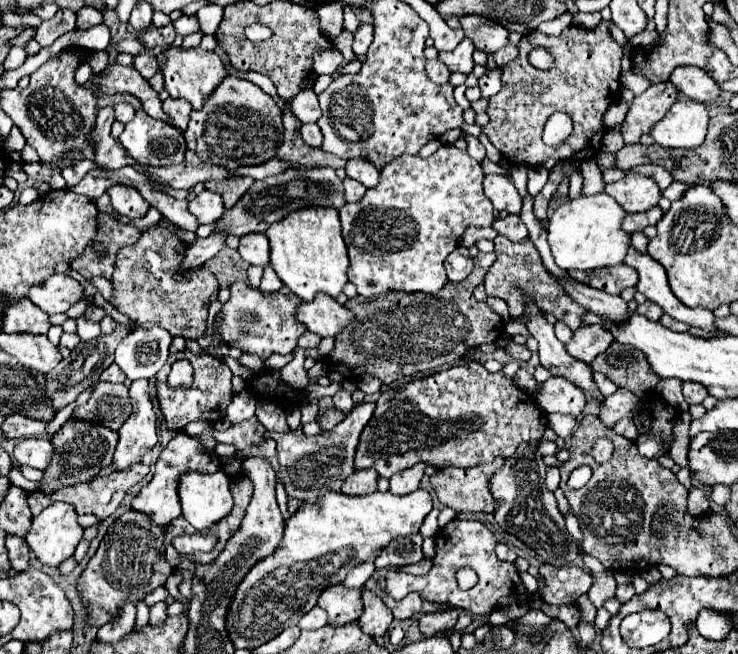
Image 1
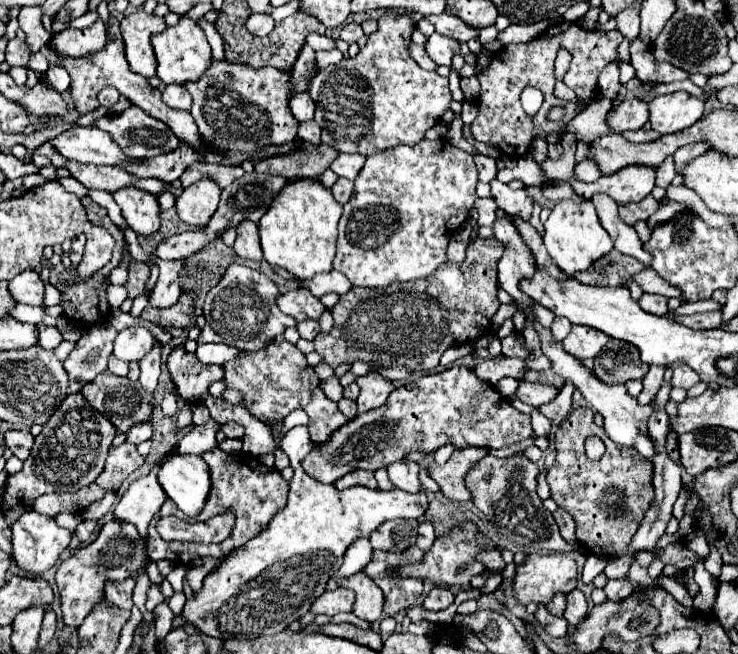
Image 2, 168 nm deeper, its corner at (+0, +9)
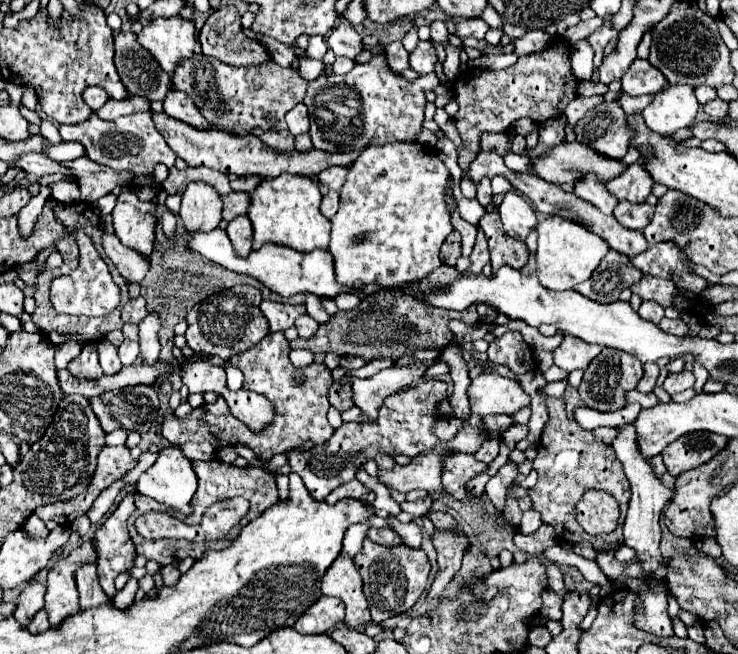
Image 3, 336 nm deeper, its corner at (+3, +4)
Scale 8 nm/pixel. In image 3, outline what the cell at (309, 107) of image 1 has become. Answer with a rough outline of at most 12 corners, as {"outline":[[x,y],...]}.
{"outline":[[303,103],[285,119],[293,135],[309,131],[309,115]]}

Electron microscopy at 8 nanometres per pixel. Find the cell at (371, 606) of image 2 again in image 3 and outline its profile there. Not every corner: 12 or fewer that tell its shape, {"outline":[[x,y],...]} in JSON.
{"outline":[[341,553],[321,581],[323,595],[345,603],[345,625],[371,621],[363,581]]}

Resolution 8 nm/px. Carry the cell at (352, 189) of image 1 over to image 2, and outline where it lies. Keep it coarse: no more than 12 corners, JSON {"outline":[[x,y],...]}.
{"outline":[[338,178],[332,194],[340,204],[346,204],[352,196],[352,182]]}

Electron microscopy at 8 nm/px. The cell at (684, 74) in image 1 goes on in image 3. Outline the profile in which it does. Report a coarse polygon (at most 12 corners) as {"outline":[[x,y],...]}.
{"outline":[[635,59],[621,83],[629,95],[665,89],[667,79],[647,59]]}

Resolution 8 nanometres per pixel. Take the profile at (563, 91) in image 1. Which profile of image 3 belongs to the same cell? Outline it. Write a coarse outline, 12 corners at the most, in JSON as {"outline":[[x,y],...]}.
{"outline":[[571,45],[453,85],[465,149],[517,119],[545,123],[577,97]]}

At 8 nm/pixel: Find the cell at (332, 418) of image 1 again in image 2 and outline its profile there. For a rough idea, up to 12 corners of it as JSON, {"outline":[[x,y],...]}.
{"outline":[[284,336],[224,362],[224,384],[266,426],[308,414],[314,444],[348,418]]}

